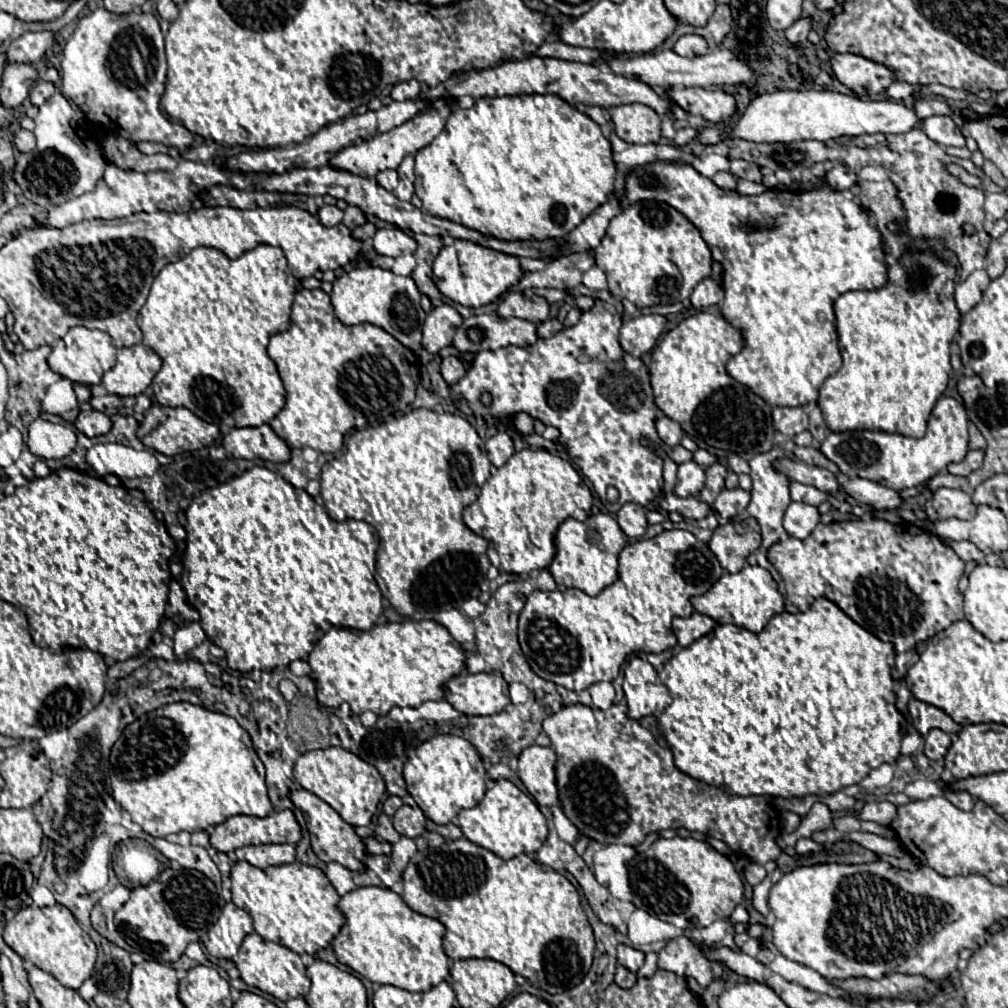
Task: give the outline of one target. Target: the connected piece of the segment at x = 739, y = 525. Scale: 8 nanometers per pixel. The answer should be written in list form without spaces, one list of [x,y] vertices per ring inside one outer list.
[[[730,520],[714,530],[708,546],[716,554],[722,568],[734,574],[746,566],[748,556],[754,550],[758,550],[760,542],[762,536],[758,532],[756,520],[740,520],[740,522]]]

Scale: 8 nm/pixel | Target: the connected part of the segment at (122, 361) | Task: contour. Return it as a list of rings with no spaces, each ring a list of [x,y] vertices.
[[[136,344],[118,350],[116,366],[102,376],[102,384],[116,396],[138,396],[162,368],[162,358],[148,346]]]

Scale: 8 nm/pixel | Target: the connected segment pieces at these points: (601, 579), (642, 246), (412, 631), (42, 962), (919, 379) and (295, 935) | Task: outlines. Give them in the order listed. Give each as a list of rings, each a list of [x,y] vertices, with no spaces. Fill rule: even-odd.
[[[610,514],[588,516],[584,522],[568,518],[556,532],[556,558],[550,564],[550,572],[556,584],[580,588],[588,596],[596,596],[618,580],[618,554],[624,546],[626,536]]]
[[[654,200],[630,204],[618,216],[614,216],[606,230],[606,236],[602,238],[602,242],[594,250],[594,254],[596,254],[596,266],[606,272],[608,290],[612,292],[612,296],[630,300],[638,308],[682,302],[682,300],[690,298],[690,294],[694,292],[698,282],[708,278],[712,272],[710,248],[706,246],[698,228],[694,224],[690,224],[690,220],[676,208],[654,202]]]
[[[406,618],[404,622],[386,622],[366,632],[348,628],[330,628],[316,642],[314,650],[310,652],[308,664],[316,678],[320,704],[338,708],[342,702],[348,702],[354,714],[372,710],[378,716],[386,716],[394,706],[420,708],[422,702],[442,700],[446,682],[466,670],[466,654],[442,624],[434,620],[414,621]]]
[[[56,904],[52,908],[28,906],[16,912],[16,916],[4,928],[4,942],[18,952],[24,960],[30,960],[40,970],[52,974],[62,986],[78,990],[84,980],[90,978],[96,962],[96,944],[86,936],[82,926],[74,920],[68,908]]]
[[[902,254],[900,264],[888,268],[888,284],[880,290],[870,290],[870,292],[846,292],[834,302],[834,312],[836,312],[836,330],[838,330],[838,344],[842,352],[842,368],[830,376],[818,396],[818,406],[822,410],[824,422],[832,432],[848,432],[848,430],[876,430],[876,432],[892,432],[892,434],[902,434],[902,436],[912,436],[912,438],[922,438],[926,434],[926,422],[928,416],[938,402],[938,398],[944,394],[948,380],[950,380],[950,342],[956,336],[960,328],[960,314],[954,302],[954,268],[948,264],[942,264],[934,254]]]
[[[236,862],[230,878],[232,878],[232,902],[238,908],[244,906],[244,910],[248,910],[248,914],[254,920],[254,930],[264,940],[282,944],[296,954],[316,954],[316,952],[324,950],[334,940],[334,936],[338,936],[340,928],[346,922],[346,918],[338,910],[340,896],[320,868],[314,868],[314,866],[308,866],[302,862],[292,862],[292,864],[270,866],[266,870],[260,870],[248,862]]]

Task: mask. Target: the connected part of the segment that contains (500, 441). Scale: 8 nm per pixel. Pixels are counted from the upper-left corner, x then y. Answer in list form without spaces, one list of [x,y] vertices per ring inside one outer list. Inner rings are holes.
[[[500,430],[496,436],[486,440],[486,452],[494,466],[502,466],[514,454],[514,442],[504,430]]]

